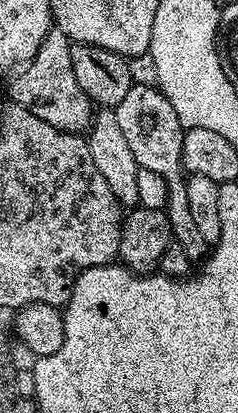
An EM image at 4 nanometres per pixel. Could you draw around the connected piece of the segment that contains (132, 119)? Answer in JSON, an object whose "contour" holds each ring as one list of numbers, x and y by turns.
{"contour":[[134,84,131,92,123,96,123,100,115,109,119,129,123,131,123,137,127,139,131,153,135,155,135,160,141,165,141,169,163,176,167,184,167,204,164,211,165,215,177,226,176,245,183,252,183,256,187,256,187,264,191,264,194,275,200,276,201,273,204,275,212,265,215,248,207,241,207,236,199,228,199,224,195,224,191,211,187,208,186,175,181,165,185,130,179,116,175,116,175,108,171,108,167,96,161,93,156,85]]}

